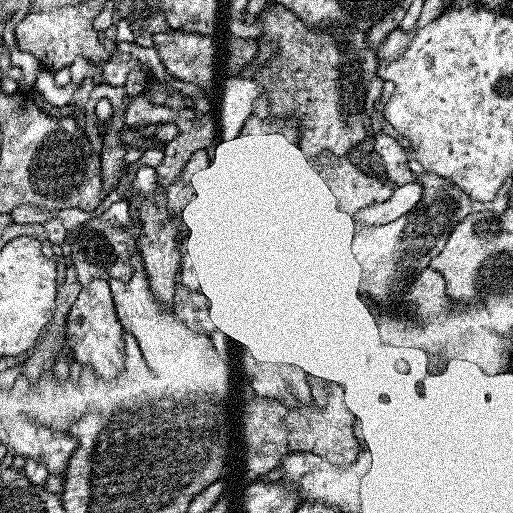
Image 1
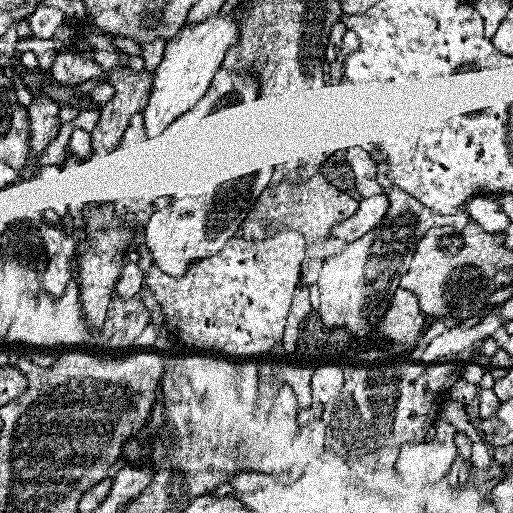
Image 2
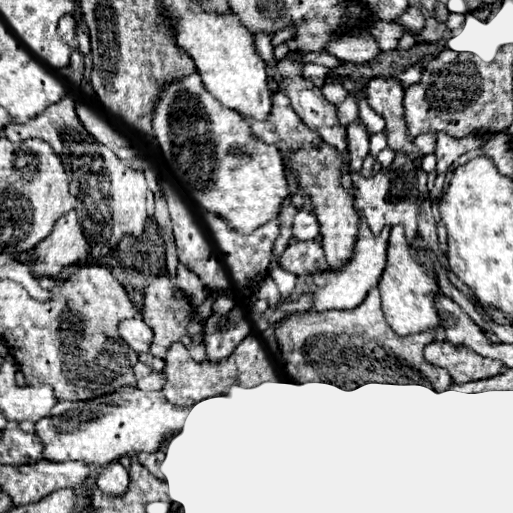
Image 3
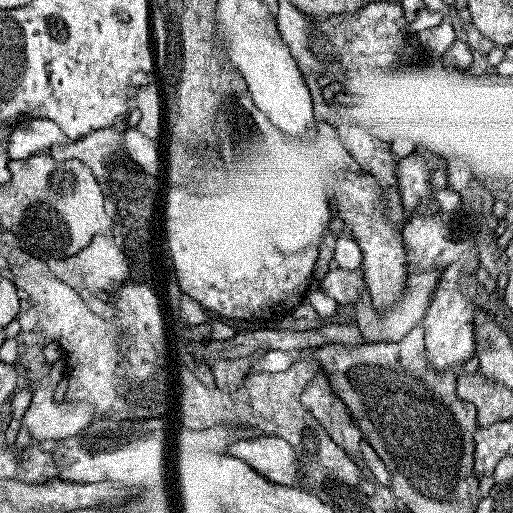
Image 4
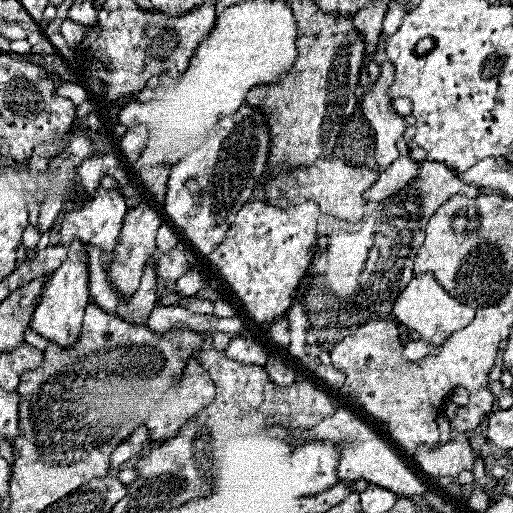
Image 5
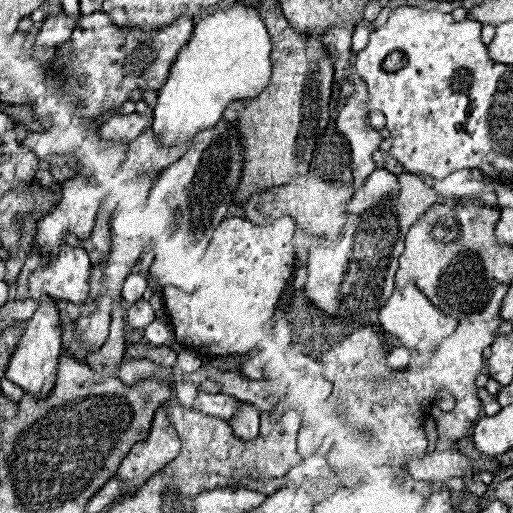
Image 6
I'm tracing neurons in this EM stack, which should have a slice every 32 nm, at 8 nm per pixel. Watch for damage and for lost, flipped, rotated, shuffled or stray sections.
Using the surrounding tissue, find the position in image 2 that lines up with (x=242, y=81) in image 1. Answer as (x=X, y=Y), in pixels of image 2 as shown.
(x=218, y=23)

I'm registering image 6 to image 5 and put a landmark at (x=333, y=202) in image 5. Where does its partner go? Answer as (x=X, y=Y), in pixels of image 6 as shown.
(x=310, y=216)

